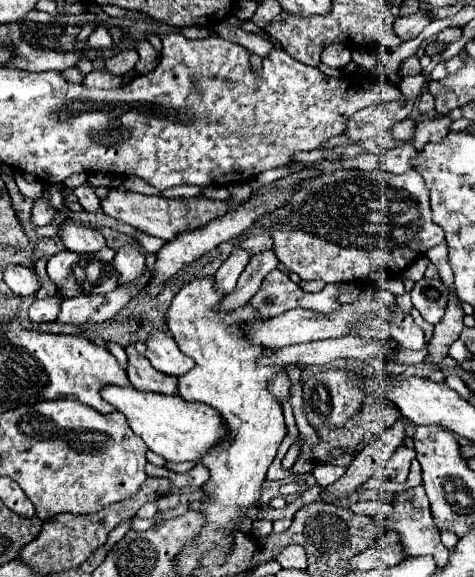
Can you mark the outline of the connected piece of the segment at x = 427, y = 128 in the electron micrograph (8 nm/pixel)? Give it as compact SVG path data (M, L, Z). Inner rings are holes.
M439 115L439 117L425 117L419 125L417 125L417 133L413 139L415 149L423 149L425 143L429 141L441 141L451 129L449 125L453 123L453 119L449 115Z

